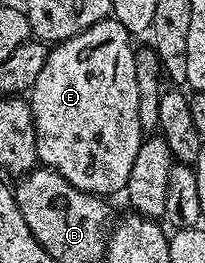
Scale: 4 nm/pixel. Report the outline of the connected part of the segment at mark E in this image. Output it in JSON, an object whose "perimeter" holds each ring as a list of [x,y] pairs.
{"perimeter":[[[107,18],[72,38],[55,43],[50,48],[48,62],[44,62],[44,70],[40,70],[40,78],[36,78],[34,87],[28,93],[36,130],[38,164],[51,168],[56,174],[60,174],[60,178],[72,182],[72,186],[90,192],[93,196],[110,198],[113,192],[125,193],[128,174],[132,174],[132,162],[136,162],[136,154],[140,154],[140,146],[144,139],[144,133],[140,126],[140,90],[136,86],[136,62],[134,61],[136,48],[135,45],[130,45],[130,40],[132,40],[132,33],[129,30],[120,26],[118,20]]]}

